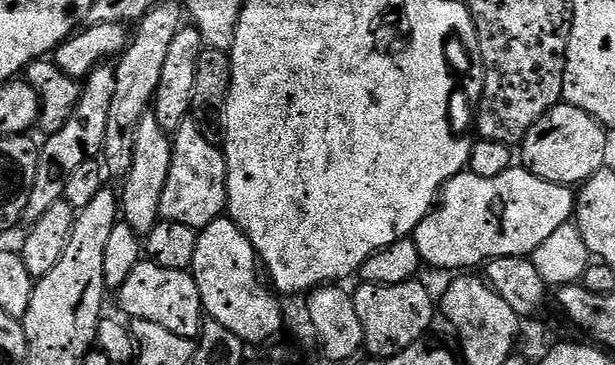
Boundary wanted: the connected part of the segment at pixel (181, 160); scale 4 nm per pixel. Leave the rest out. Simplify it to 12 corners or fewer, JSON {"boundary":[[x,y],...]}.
{"boundary":[[193,119],[172,134],[164,220],[206,229],[226,212],[224,152]]}

